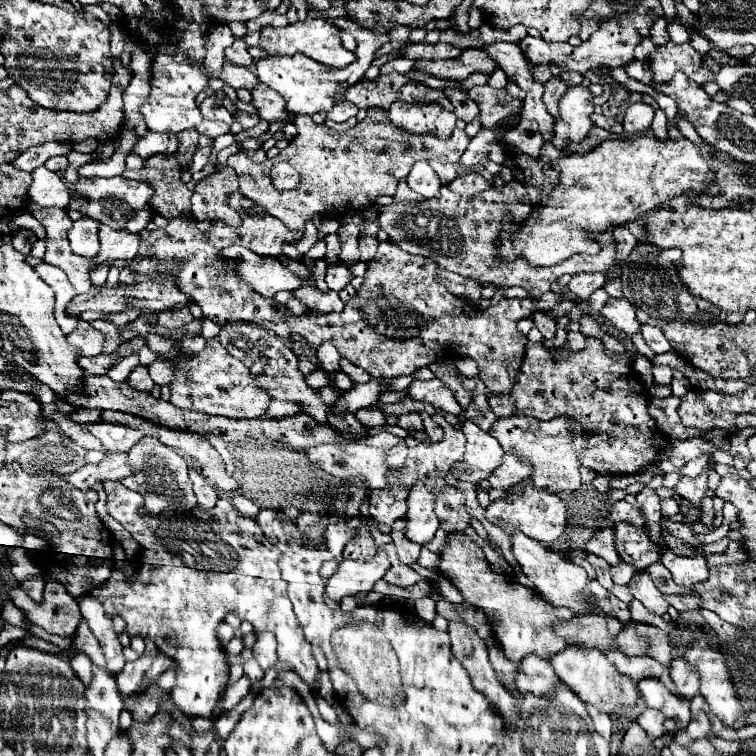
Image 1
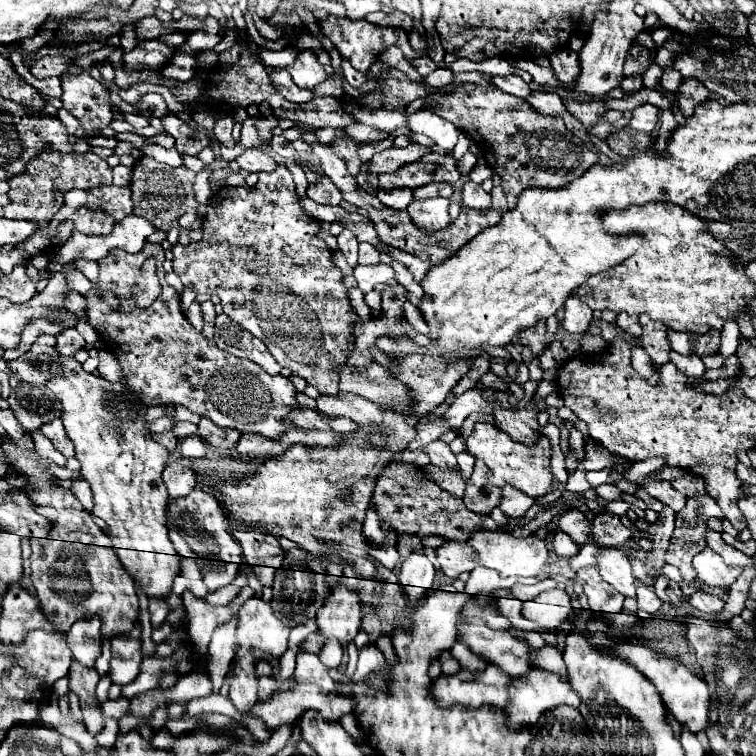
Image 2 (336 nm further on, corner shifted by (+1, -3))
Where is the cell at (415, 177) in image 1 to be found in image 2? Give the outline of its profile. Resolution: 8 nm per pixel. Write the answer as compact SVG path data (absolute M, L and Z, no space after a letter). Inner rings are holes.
M434 197L434 199L414 199L408 205L408 213L416 225L426 227L426 229L442 229L450 223L448 215L448 199L444 197Z

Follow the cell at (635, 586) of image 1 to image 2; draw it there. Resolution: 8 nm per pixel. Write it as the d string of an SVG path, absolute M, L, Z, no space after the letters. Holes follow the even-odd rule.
M602 549L598 555L598 567L604 581L608 581L624 597L636 597L634 573L630 559L620 549Z

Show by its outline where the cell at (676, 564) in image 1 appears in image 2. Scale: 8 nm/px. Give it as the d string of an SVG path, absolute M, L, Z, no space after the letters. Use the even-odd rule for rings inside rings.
M706 547L704 551L700 551L696 557L694 557L694 569L696 569L696 575L702 583L706 583L708 587L716 587L716 585L730 585L738 579L740 575L740 569L736 567L728 567L724 563L724 559L712 551L710 547Z

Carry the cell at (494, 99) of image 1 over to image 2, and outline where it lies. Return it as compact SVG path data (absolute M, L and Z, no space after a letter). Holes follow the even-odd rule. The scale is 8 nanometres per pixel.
M464 83L454 93L446 95L442 103L438 103L434 107L422 107L422 109L454 123L464 135L470 135L474 139L474 143L480 147L484 159L488 161L490 169L502 177L502 189L508 197L508 209L516 207L516 199L522 189L566 185L566 181L580 177L580 173L584 173L584 169L588 169L588 165L594 165L598 161L598 155L580 137L566 131L562 119L542 117L528 103L498 91L494 85L482 87L482 85L474 85L474 83Z

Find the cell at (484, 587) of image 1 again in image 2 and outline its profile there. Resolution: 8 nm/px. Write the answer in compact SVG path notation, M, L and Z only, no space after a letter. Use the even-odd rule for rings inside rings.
M444 543L436 549L436 559L442 573L450 579L458 579L462 573L470 573L480 565L476 549L468 543Z

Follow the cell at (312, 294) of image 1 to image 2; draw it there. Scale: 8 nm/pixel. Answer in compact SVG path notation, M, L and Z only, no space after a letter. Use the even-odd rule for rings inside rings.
M276 165L270 173L258 173L256 191L248 191L246 187L220 187L208 199L206 217L202 221L204 237L190 245L176 243L172 247L172 267L186 289L218 295L224 313L232 321L240 321L244 329L264 341L282 367L304 377L308 385L316 387L322 395L336 395L336 369L344 365L348 333L352 333L350 323L356 321L358 315L348 301L346 287L340 283L342 273L332 263L328 245L316 237L318 229L320 227L310 221L296 201L292 173L284 165Z

